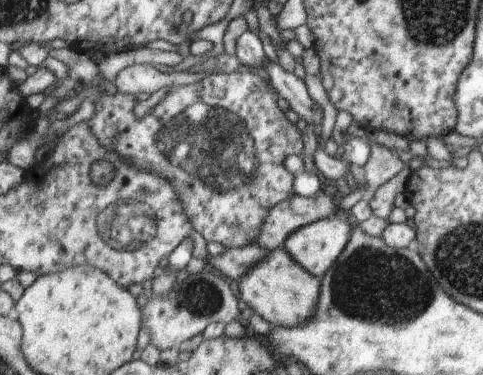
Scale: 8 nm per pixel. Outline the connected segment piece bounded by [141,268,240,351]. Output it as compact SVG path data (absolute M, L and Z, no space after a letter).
M205 269L196 275L189 275L179 285L173 285L167 295L152 297L141 310L141 328L145 328L149 343L160 351L177 349L179 344L191 336L201 333L210 322L231 322L239 316L237 299L231 293L228 280L212 269Z

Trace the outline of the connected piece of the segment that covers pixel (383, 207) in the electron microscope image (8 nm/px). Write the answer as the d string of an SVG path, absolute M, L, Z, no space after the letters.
M405 166L405 168L401 169L391 180L388 180L385 184L375 189L368 202L371 215L381 220L388 220L389 214L391 214L393 208L393 198L395 198L395 194L404 192L404 186L410 171L411 170L407 169L407 166Z

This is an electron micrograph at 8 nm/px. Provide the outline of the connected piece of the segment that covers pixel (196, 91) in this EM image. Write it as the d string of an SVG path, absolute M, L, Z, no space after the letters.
M237 70L227 74L211 73L204 80L196 83L171 86L167 95L155 106L150 108L140 119L136 119L131 111L131 108L133 108L133 105L137 102L133 95L124 95L117 92L114 96L108 96L105 92L103 95L100 95L92 103L95 110L94 116L86 122L90 126L90 130L95 135L95 138L102 143L108 152L120 154L120 157L123 157L124 161L127 161L128 164L139 169L147 169L149 172L163 175L163 178L167 178L168 181L172 179L175 188L179 191L180 197L182 198L183 210L186 210L187 218L190 218L195 230L199 231L199 234L202 235L203 238L206 238L208 243L219 243L225 248L244 247L253 244L262 228L262 224L265 222L266 214L281 201L287 201L291 196L294 196L292 187L294 175L283 167L283 160L285 160L287 156L291 156L291 154L301 156L301 150L303 150L301 136L299 136L299 132L295 130L295 125L287 122L286 116L283 116L283 112L277 108L273 90L271 90L271 94L269 94L269 86L267 86L257 74L251 74L251 72L243 72L243 74L241 74L241 72Z

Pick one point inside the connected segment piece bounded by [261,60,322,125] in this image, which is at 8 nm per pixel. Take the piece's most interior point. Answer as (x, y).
(290, 88)

